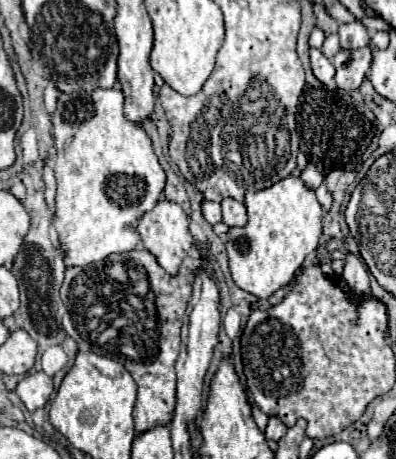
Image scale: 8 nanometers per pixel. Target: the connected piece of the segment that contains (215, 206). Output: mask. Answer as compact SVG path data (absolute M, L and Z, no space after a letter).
M202 202L202 216L208 224L216 224L222 220L222 212L220 212L220 204L218 202Z

